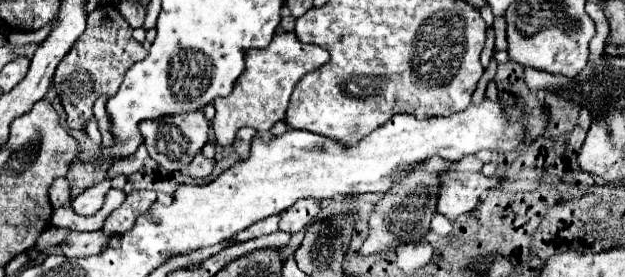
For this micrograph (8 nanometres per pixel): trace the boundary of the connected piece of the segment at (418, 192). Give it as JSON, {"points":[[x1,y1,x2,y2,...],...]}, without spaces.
{"points":[[426,159,422,167,414,167,410,175,404,175,390,187,390,191,384,193,384,197,376,203,374,211,368,219,368,237,364,239,362,247,356,251,358,255,374,255,388,249,396,249,400,245,414,243,422,233,430,229,430,221,436,213,436,201,438,201,438,187,440,187,440,175,450,171,452,163,442,163,442,159]]}

